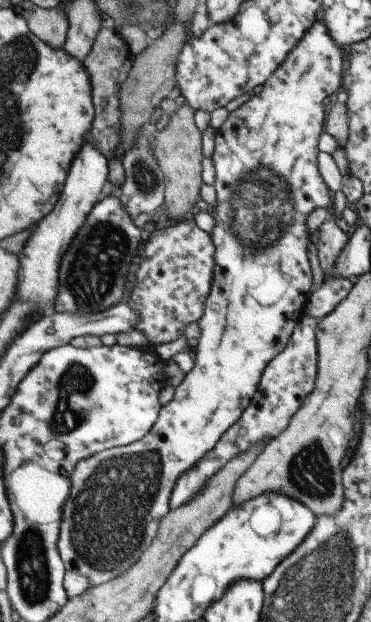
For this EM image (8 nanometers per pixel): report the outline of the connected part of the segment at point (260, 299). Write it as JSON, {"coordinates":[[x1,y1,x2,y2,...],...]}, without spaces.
{"coordinates":[[316,17,310,27,306,28,304,35,294,44,294,47,291,47,282,63,279,63,278,67,274,68,272,75,269,75,268,79,264,81,262,90,258,94,251,94,247,101,230,111,224,123,214,131,211,160,215,169,215,178,212,185,215,189,215,203,212,205,213,210,210,212,214,227,209,231,209,235,212,237,213,246,216,248,216,253,213,255,216,268,213,270,212,289,208,301,205,303,205,311,197,321,199,336,197,337,198,343,196,343,197,348,193,367,186,373,182,382,175,387,174,398,162,408,162,413,159,415,156,425,144,439,127,446,118,446,94,454,83,459,75,467,71,479,71,496,64,508,59,542,59,550,67,569,65,586,70,598,76,597,78,594,84,594,91,587,112,581,115,577,125,574,142,557,142,554,149,549,161,529,161,519,165,518,171,510,171,498,178,479,196,465,202,457,208,455,213,447,217,445,221,435,241,417,241,414,248,407,248,403,252,401,254,393,256,393,264,367,275,355,278,355,283,350,293,330,293,325,298,323,300,316,304,313,304,306,309,294,308,289,311,287,311,267,306,253,306,246,310,242,309,233,307,232,307,219,310,213,322,208,330,209,333,200,316,167,317,153,319,152,316,148,316,142,318,136,324,131,323,122,326,108,322,105,322,99,324,97,333,98,341,87,341,52,339,45,330,37,325,23,320,20,320,17]]}

